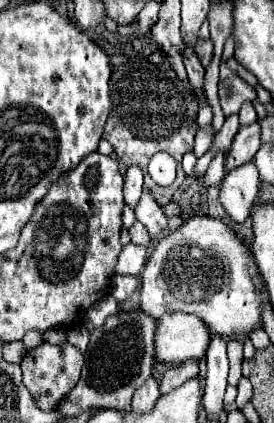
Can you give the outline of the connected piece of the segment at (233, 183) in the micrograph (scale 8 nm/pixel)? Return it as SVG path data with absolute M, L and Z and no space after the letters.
M246 162L226 174L220 184L220 202L234 222L244 222L258 196L258 170L254 162Z

